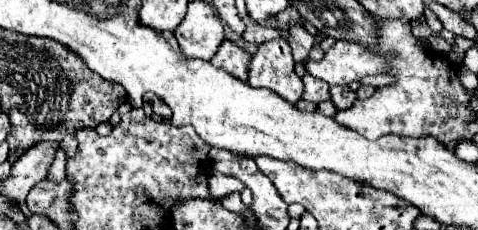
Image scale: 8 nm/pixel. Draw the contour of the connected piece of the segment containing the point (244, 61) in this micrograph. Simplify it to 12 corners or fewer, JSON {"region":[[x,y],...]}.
{"region":[[224,41],[212,57],[214,67],[248,81],[252,55]]}

